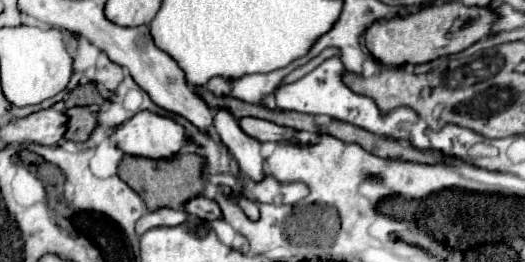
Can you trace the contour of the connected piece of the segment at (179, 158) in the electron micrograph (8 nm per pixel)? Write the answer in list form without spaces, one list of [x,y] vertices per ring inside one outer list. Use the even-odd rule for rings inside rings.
[[[177,152],[169,160],[153,160],[153,158],[141,158],[141,156],[129,156],[125,154],[119,164],[119,178],[127,182],[147,204],[149,210],[167,206],[167,208],[183,208],[183,204],[189,198],[195,198],[203,192],[203,176],[201,176],[203,158],[199,154],[191,152]]]

